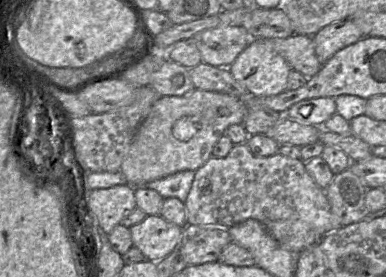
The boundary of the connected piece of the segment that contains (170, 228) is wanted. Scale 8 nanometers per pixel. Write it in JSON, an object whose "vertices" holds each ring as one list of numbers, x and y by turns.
{"vertices":[[159,215,146,218,130,227,133,245,151,261,159,261,177,249,183,228]]}

